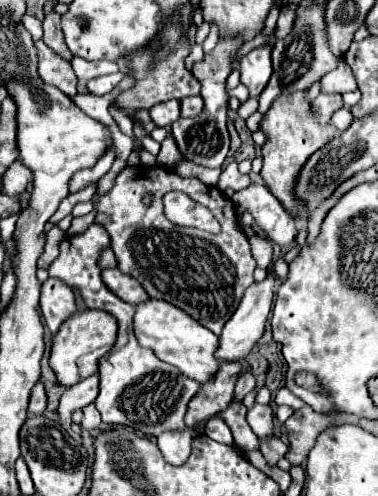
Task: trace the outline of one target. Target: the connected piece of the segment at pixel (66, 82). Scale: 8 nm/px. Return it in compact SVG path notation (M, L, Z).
M42 40L36 42L38 48L38 70L40 76L58 86L62 92L66 92L68 96L74 96L78 90L78 78L72 70L72 66L68 64L68 60L64 60L62 56L58 56L54 50L50 50Z

